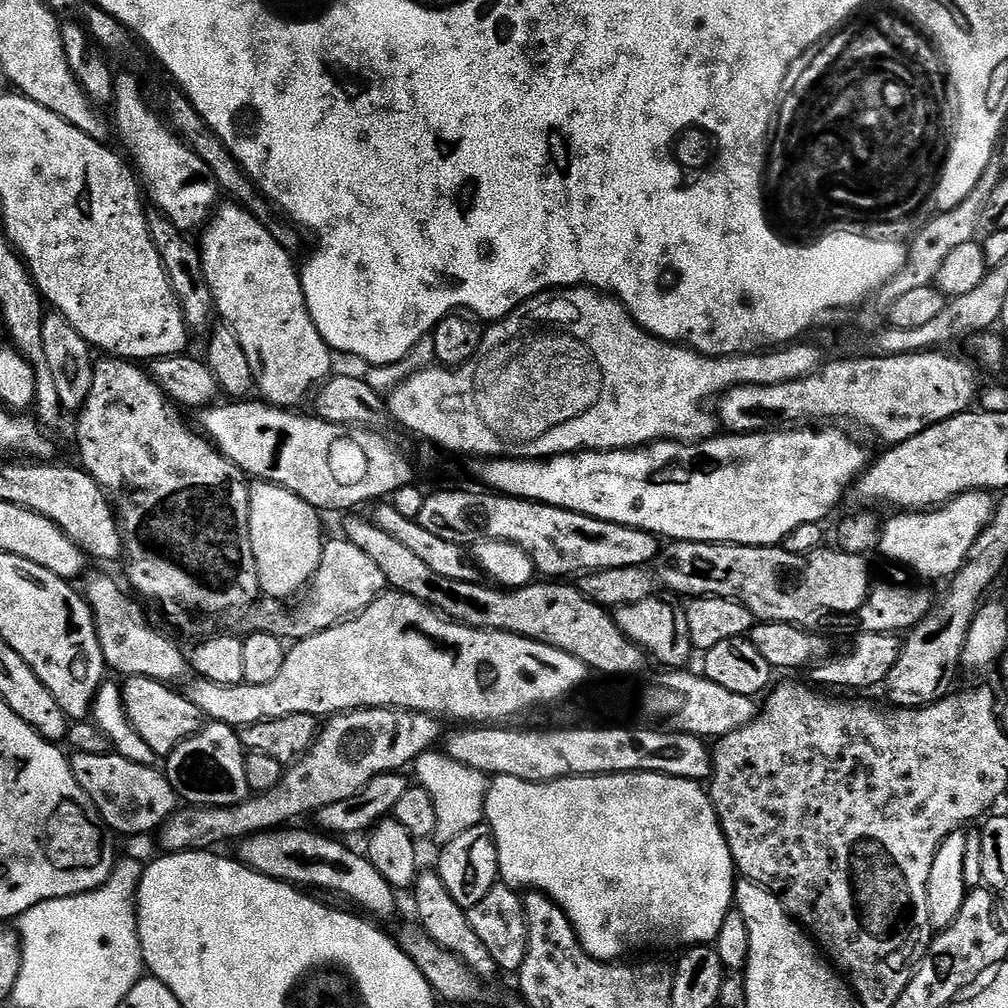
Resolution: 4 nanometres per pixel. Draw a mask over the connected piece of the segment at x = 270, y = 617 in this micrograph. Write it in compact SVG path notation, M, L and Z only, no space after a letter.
M346 538L329 539L321 556L321 566L303 593L302 601L291 612L281 601L264 598L247 613L248 628L257 632L269 632L288 642L305 640L322 630L330 630L335 624L351 620L367 608L388 588L386 574L363 550Z

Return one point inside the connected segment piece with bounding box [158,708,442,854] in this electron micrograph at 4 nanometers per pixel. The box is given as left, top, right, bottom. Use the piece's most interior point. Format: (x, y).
(353, 748)

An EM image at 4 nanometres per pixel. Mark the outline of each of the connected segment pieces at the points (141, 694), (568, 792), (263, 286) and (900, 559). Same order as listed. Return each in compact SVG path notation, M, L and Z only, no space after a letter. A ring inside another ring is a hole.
M141 676L127 677L120 689L129 722L157 758L168 757L183 740L196 733L206 720L198 706L194 706L194 702L190 702L183 691L176 690L175 687Z
M623 772L613 776L571 776L551 780L545 784L522 782L522 778L494 776L488 780L488 793L484 803L484 820L498 850L500 880L517 890L535 890L548 896L566 914L576 931L580 945L596 960L619 961L627 952L640 952L643 948L680 948L700 946L714 942L726 914L733 911L738 873L732 861L730 846L724 837L720 820L712 805L709 789L701 781L667 776L657 772Z
M224 202L217 207L213 217L208 221L203 229L204 237L198 240L200 249L200 261L202 262L202 270L206 274L206 282L210 286L210 294L212 302L217 313L224 315L223 323L234 330L234 334L238 338L238 342L242 342L242 350L246 350L246 359L250 362L250 370L255 387L260 388L260 392L267 403L273 404L276 408L287 408L289 410L299 409L300 403L304 399L313 395L314 389L323 384L325 380L333 375L331 366L331 356L333 351L322 338L322 334L318 334L318 326L314 326L314 318L310 318L310 310L306 306L306 294L302 290L302 282L300 281L301 269L298 264L292 261L293 253L289 249L284 248L277 242L271 228L262 226L262 222L258 218L254 218L247 209L241 207L235 202Z
M987 491L967 492L931 510L904 510L883 521L878 552L896 564L905 564L924 580L944 580L956 575L978 534L992 521L994 500Z

